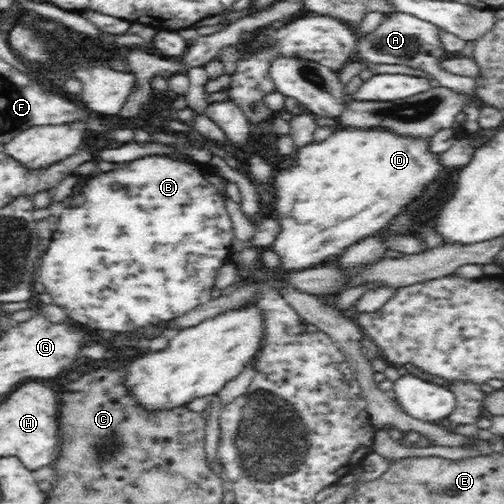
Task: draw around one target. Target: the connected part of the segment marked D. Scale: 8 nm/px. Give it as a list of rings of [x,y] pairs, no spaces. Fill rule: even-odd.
[[[366,126],[366,127],[339,127],[336,132],[330,135],[330,138],[322,144],[314,144],[314,146],[304,146],[300,148],[300,154],[298,154],[298,164],[296,168],[288,168],[288,170],[280,170],[276,176],[274,176],[274,188],[275,194],[278,194],[278,200],[275,200],[273,206],[273,212],[276,214],[277,221],[281,224],[280,232],[271,244],[271,250],[279,256],[281,260],[281,268],[288,271],[299,271],[310,267],[323,264],[328,257],[338,256],[340,253],[344,253],[346,249],[350,248],[355,242],[361,241],[363,238],[369,237],[374,233],[381,232],[382,229],[388,229],[392,222],[396,221],[402,213],[408,209],[412,209],[412,206],[424,197],[429,192],[429,186],[437,182],[440,176],[449,173],[444,163],[442,163],[442,156],[440,154],[434,154],[430,152],[430,138],[432,136],[427,135],[426,138],[422,138],[421,135],[406,135],[396,134],[389,127],[384,126]]]

